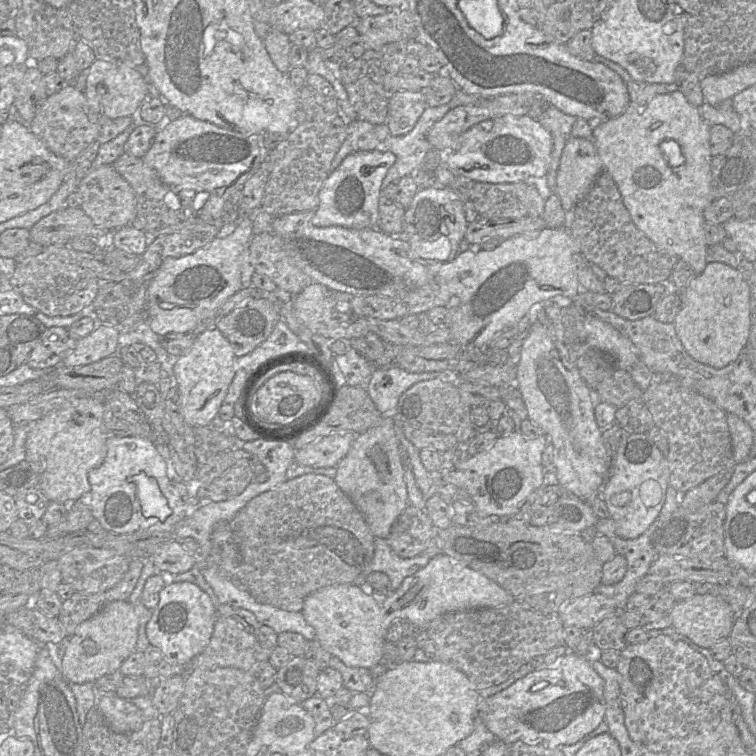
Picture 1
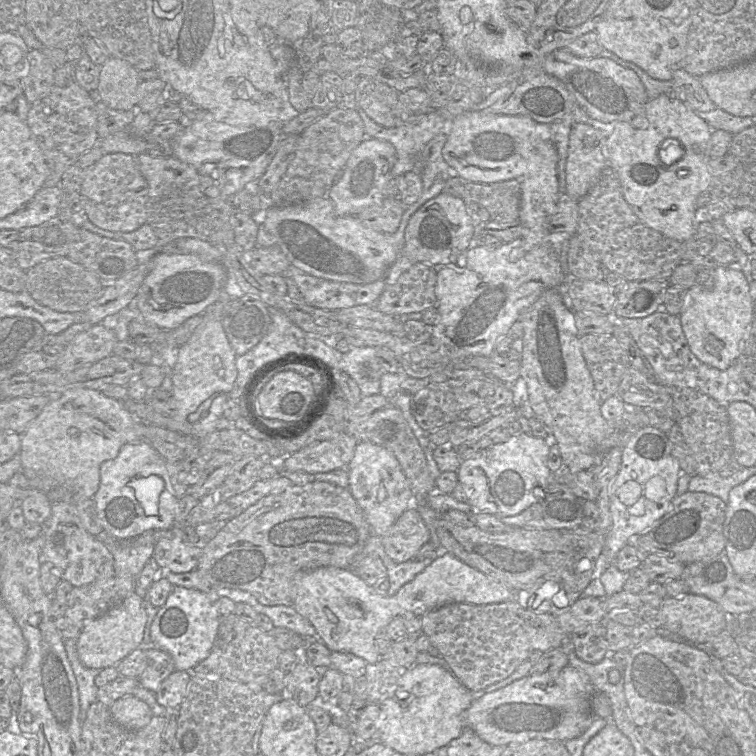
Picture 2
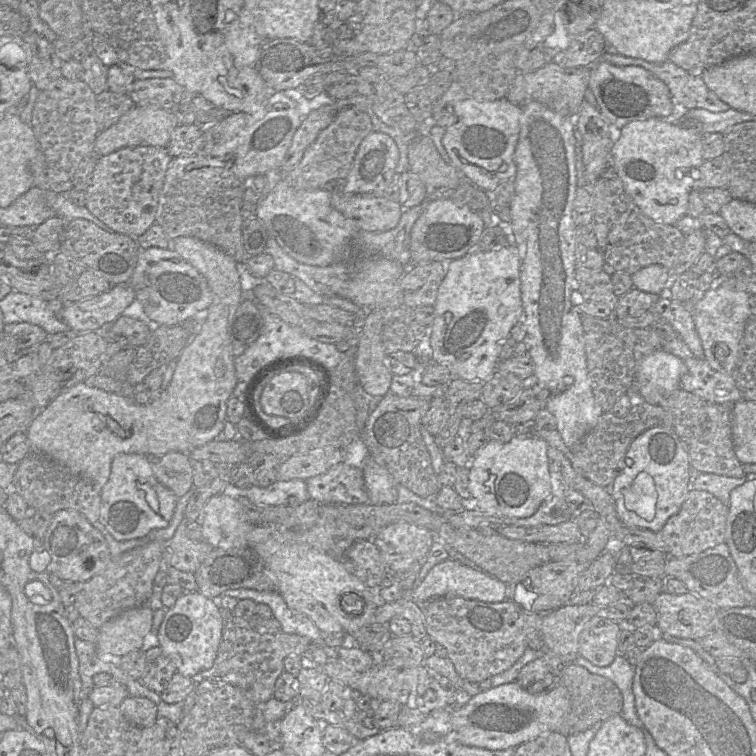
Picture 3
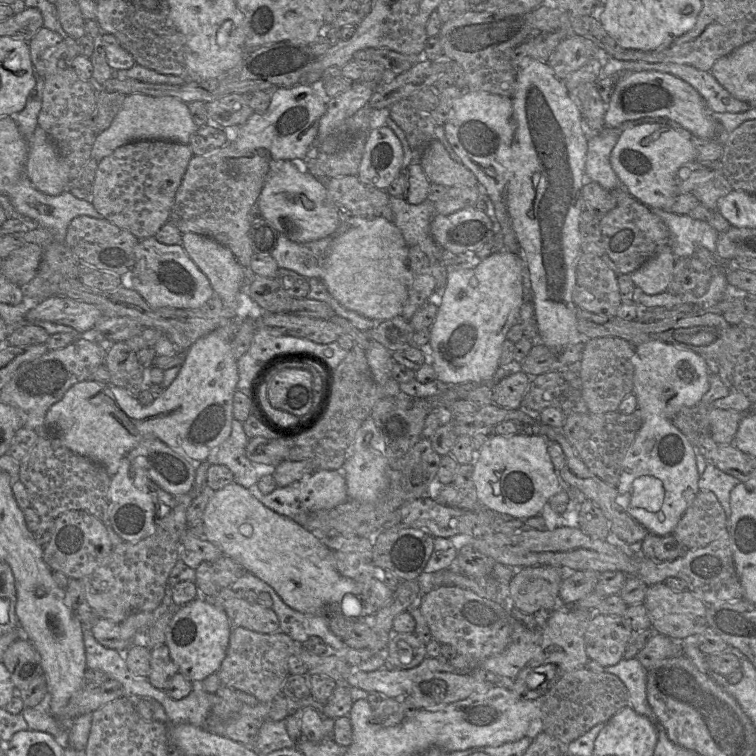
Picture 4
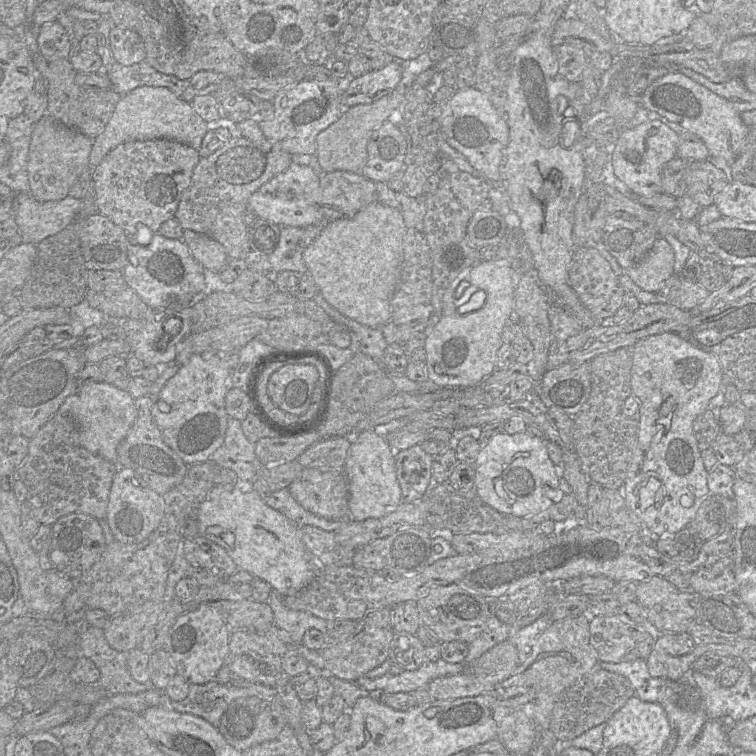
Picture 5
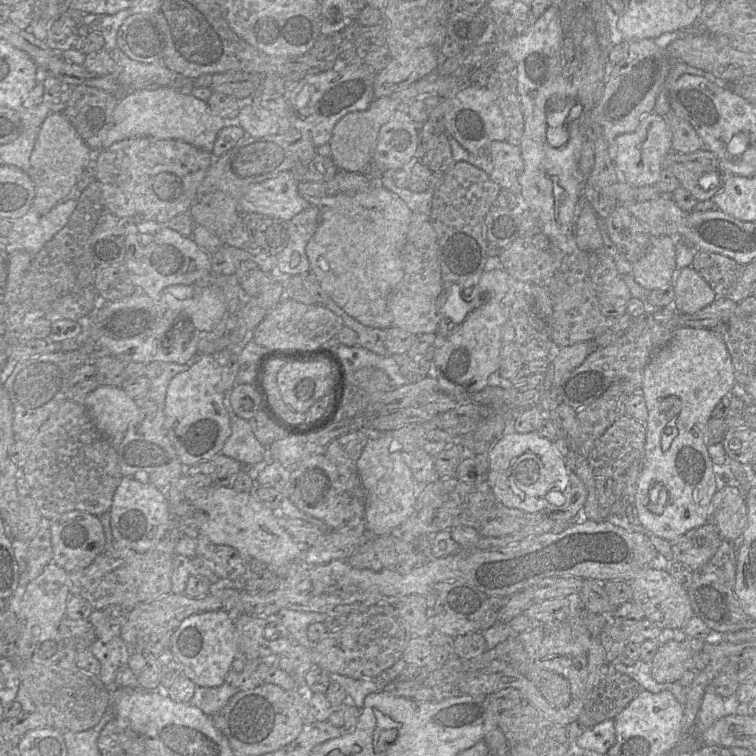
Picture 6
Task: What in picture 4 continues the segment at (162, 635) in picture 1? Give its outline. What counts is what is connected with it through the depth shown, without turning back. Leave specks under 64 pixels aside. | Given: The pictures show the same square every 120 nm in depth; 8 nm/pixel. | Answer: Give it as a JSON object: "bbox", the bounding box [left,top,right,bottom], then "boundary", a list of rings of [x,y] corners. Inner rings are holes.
{"bbox":[165,596,231,682],"boundary":[[[198,596],[182,606],[176,606],[166,627],[165,645],[179,673],[192,682],[203,681],[217,673],[227,653],[231,628],[224,609],[207,598]]]}

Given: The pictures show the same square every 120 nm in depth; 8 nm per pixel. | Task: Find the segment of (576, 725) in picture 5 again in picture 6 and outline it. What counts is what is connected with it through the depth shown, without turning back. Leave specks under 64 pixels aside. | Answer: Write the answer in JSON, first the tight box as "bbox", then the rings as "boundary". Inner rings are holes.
{"bbox":[576,668,641,728],"boundary":[[[613,668],[608,672],[584,698],[576,720],[582,728],[614,719],[641,691],[641,686],[631,677]]]}

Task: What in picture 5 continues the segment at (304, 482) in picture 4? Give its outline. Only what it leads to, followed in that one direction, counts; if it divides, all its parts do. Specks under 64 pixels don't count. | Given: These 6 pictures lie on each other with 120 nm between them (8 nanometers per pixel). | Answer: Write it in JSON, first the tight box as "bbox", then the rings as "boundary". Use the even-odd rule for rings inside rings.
{"bbox":[265,488,344,532],"boundary":[[[289,488],[274,491],[265,502],[275,510],[283,513],[293,521],[298,527],[310,525],[325,530],[327,532],[337,531],[344,521],[328,520],[324,517],[313,514],[303,508],[291,495]]]}

